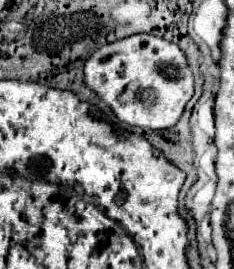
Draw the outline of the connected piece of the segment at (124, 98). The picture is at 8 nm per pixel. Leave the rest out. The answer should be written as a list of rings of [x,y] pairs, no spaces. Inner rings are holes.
[[[132,34],[98,48],[84,64],[84,78],[100,100],[114,110],[118,120],[152,130],[166,130],[178,124],[186,102],[194,94],[194,74],[188,66],[186,54],[178,44],[154,34]],[[144,90],[156,92],[150,106],[140,100]]]

